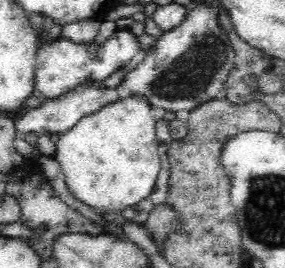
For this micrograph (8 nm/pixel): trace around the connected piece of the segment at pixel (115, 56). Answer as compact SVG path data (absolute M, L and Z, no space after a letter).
M126 28L117 31L104 42L102 46L95 42L90 44L74 44L66 39L57 39L55 42L39 48L35 60L34 92L37 95L56 95L70 92L74 86L82 82L100 84L109 76L116 74L140 52L139 38L126 32Z

